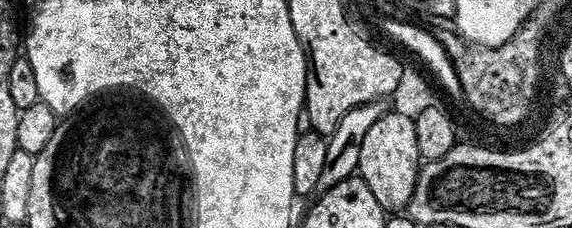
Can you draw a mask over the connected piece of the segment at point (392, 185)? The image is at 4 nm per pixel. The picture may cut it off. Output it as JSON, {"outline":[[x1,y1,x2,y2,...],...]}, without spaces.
{"outline":[[387,111,368,128,359,147,359,161,356,172,367,183,371,195,379,199,382,209,401,211,408,206,415,191,417,171,423,162,419,155,419,143,415,139,415,123,410,114]]}

